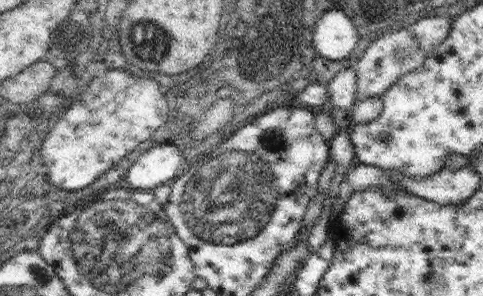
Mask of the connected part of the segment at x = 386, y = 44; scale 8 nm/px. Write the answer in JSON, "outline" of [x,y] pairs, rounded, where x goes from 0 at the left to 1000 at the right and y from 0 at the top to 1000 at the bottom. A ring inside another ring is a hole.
{"outline":[[[836,91],[832,105],[812,105],[812,111],[783,125],[778,139],[770,139],[762,152],[749,199],[741,206],[735,334],[766,324],[791,328],[814,280],[820,280],[845,247],[859,247],[882,199],[884,179],[876,176],[870,149],[861,139],[861,125],[857,125],[857,111],[845,91]]]}

